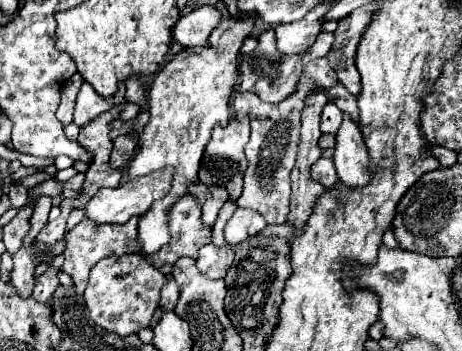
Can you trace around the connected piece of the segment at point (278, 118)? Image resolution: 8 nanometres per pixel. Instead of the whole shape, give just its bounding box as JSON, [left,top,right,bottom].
[233,59,337,225]

